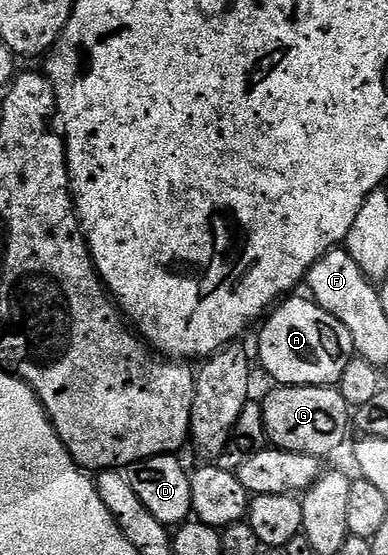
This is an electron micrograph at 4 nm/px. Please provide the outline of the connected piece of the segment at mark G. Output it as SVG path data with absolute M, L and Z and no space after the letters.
M277 387L274 388L274 393L269 398L264 398L263 401L263 419L265 420L265 435L266 438L276 448L286 449L292 453L302 453L303 455L311 455L312 457L319 457L322 459L328 458L328 453L333 453L345 441L345 436L348 435L349 429L351 433L351 406L346 403L341 394L340 388L337 387Z

